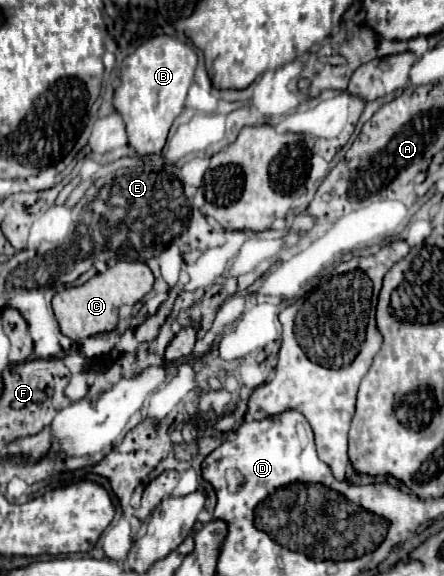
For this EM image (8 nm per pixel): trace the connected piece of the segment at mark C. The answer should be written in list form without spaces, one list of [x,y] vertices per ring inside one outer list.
[[[119,261],[115,267],[109,267],[105,273],[97,273],[85,285],[63,289],[61,293],[57,293],[53,297],[53,311],[55,311],[55,317],[59,321],[61,333],[67,335],[73,341],[79,341],[79,339],[85,339],[85,337],[91,337],[91,335],[97,335],[97,333],[107,333],[107,331],[117,329],[117,323],[119,323],[117,309],[121,305],[135,305],[137,301],[141,301],[153,289],[153,283],[155,283],[155,277],[153,277],[151,269],[145,263],[131,265],[129,261]]]

